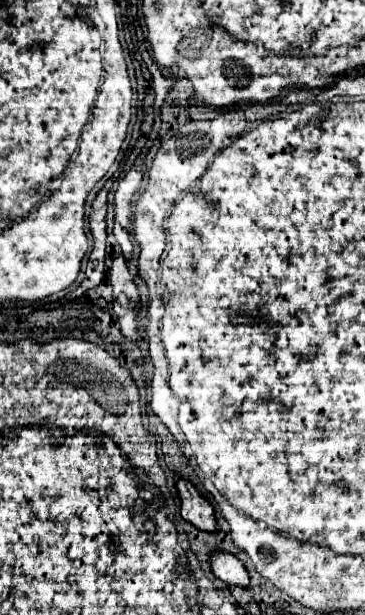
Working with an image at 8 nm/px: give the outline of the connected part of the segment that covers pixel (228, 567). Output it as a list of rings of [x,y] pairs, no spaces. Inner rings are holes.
[[[223,551],[213,553],[211,557],[211,569],[217,579],[221,579],[227,585],[239,585],[239,587],[249,587],[249,575],[243,567],[243,563]]]

